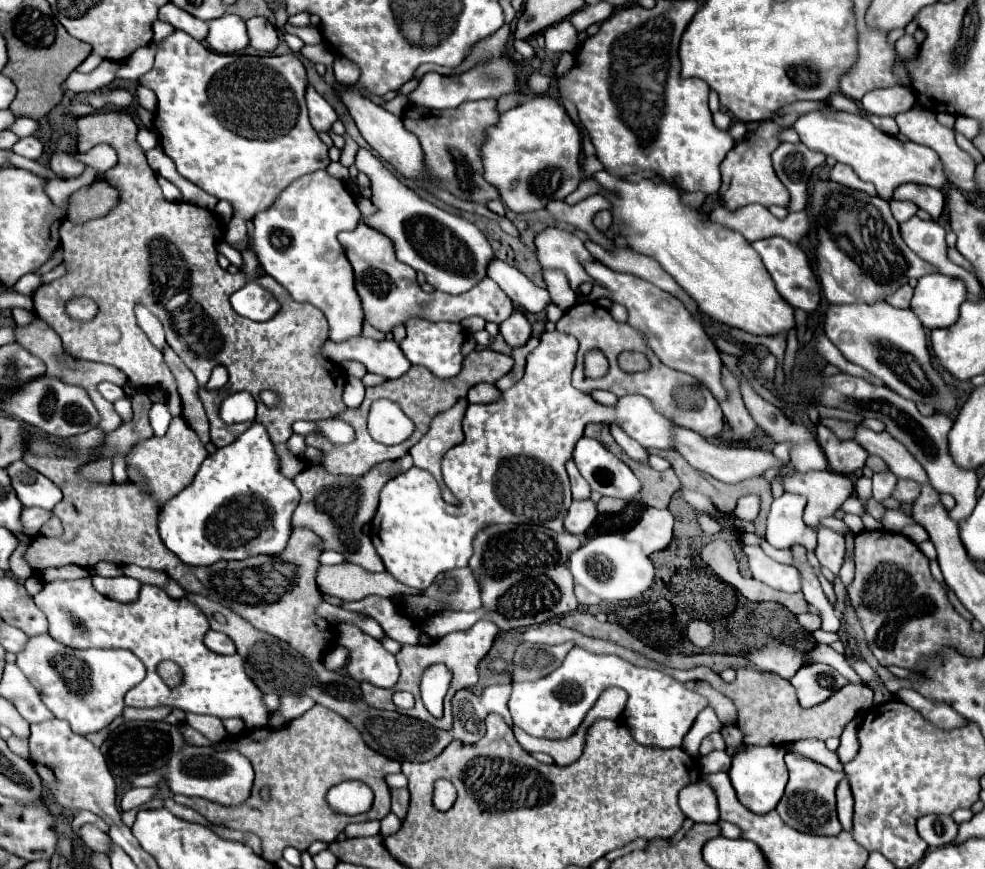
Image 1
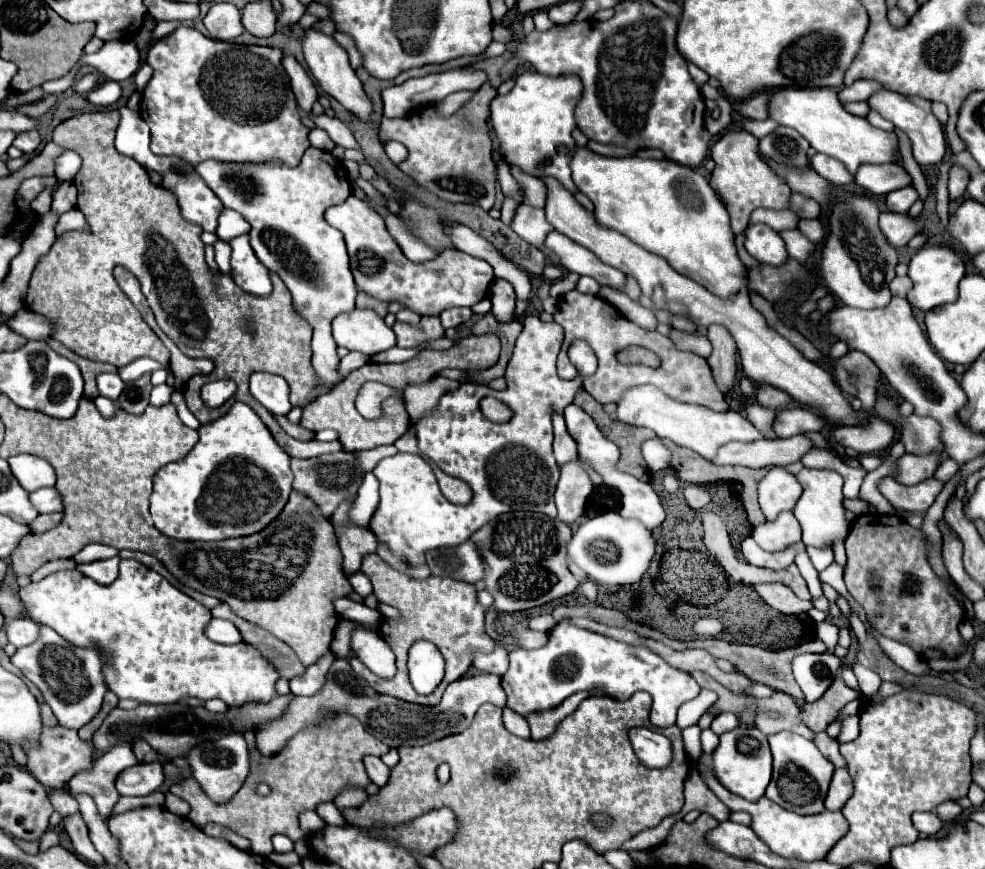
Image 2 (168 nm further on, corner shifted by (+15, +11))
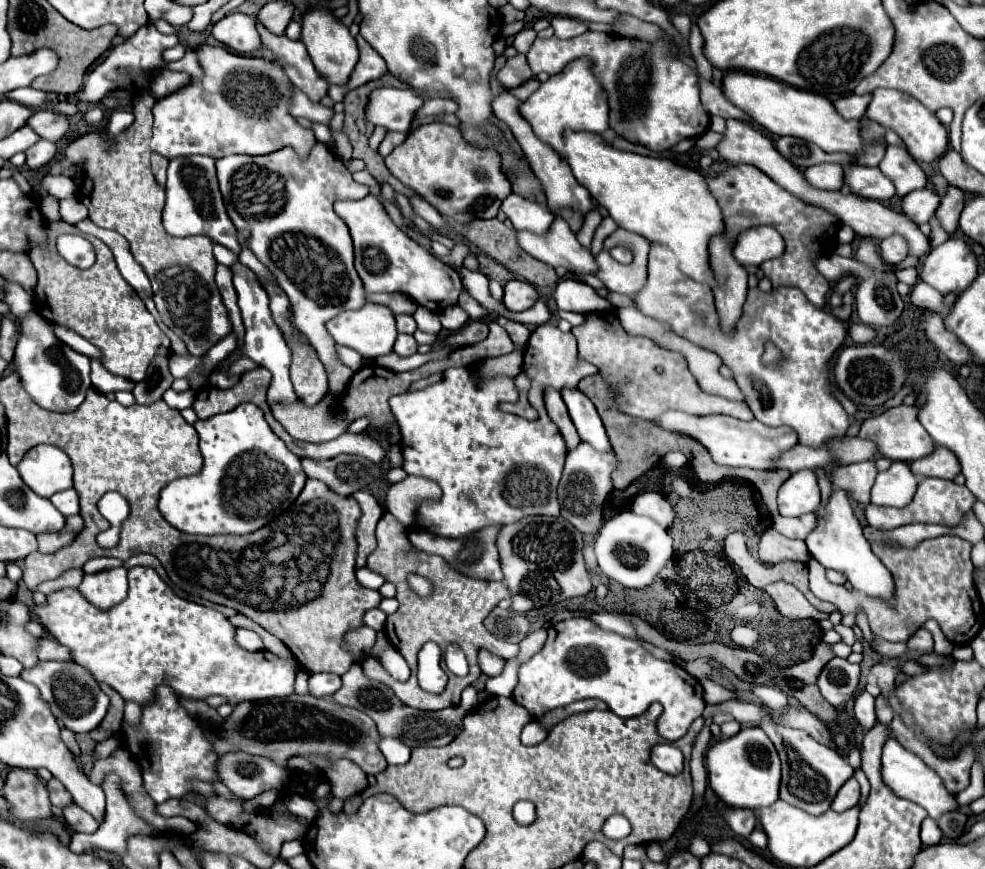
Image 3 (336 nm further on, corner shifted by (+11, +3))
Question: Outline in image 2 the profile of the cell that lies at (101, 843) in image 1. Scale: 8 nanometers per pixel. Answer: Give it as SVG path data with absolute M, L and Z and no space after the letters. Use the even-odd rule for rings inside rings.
M51 790L49 800L51 800L53 808L55 808L61 816L69 816L69 814L73 814L73 812L79 810L77 800L75 800L67 790Z

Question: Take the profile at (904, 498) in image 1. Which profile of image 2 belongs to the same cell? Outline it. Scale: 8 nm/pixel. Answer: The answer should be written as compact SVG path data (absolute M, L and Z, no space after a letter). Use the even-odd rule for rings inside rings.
M937 452L927 456L915 456L915 454L903 454L899 458L899 482L909 486L917 484L929 476L935 474L935 470L941 464L941 456Z

